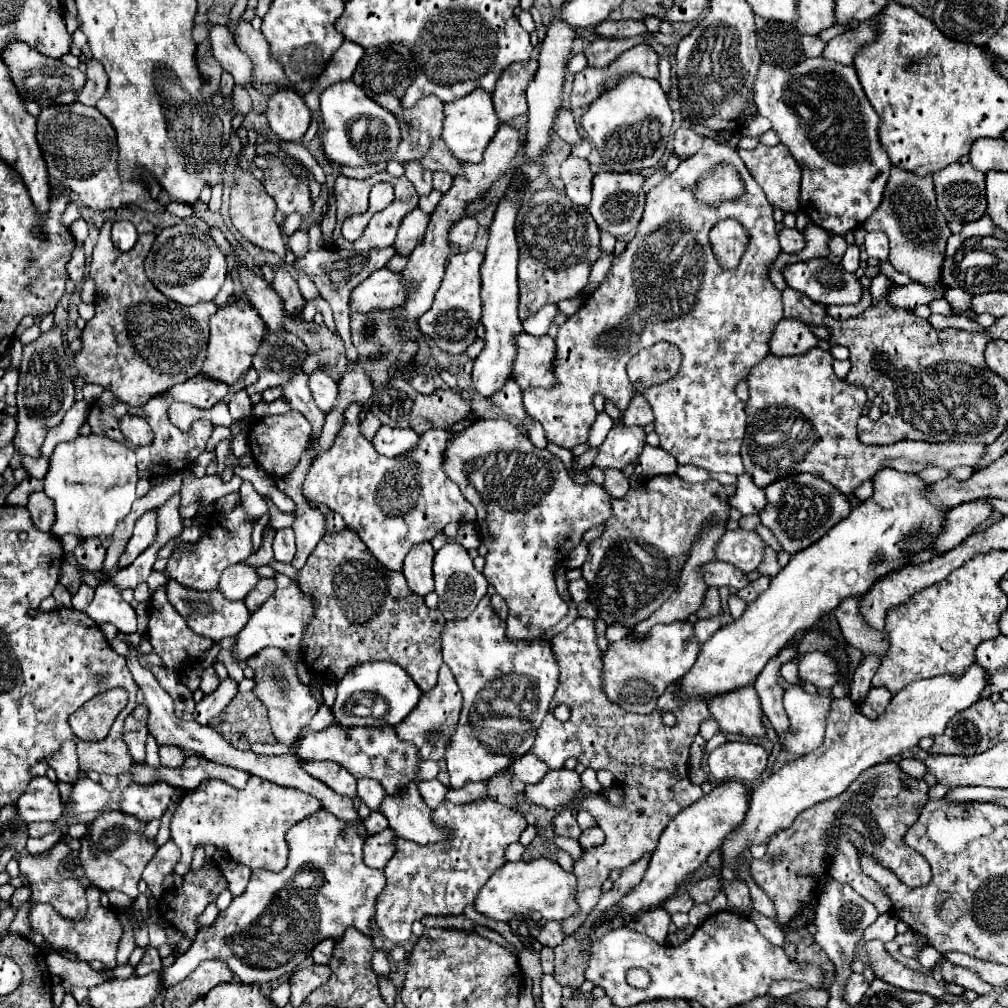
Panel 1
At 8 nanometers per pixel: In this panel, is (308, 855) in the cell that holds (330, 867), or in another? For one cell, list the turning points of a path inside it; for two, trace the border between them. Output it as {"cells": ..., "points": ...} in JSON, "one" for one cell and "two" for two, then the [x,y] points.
{"cells":"one","points":[[319,861]]}

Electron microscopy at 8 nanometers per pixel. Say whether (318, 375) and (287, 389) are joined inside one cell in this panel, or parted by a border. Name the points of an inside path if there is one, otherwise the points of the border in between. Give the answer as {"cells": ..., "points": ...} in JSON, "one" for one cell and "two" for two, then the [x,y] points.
{"cells":"two","points":[[308,376],[309,387],[313,399],[315,400],[316,406],[322,412],[325,413]]}

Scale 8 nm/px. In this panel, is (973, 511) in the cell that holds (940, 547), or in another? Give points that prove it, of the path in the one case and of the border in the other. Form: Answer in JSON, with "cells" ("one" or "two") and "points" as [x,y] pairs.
{"cells":"one","points":[[959,527]]}

